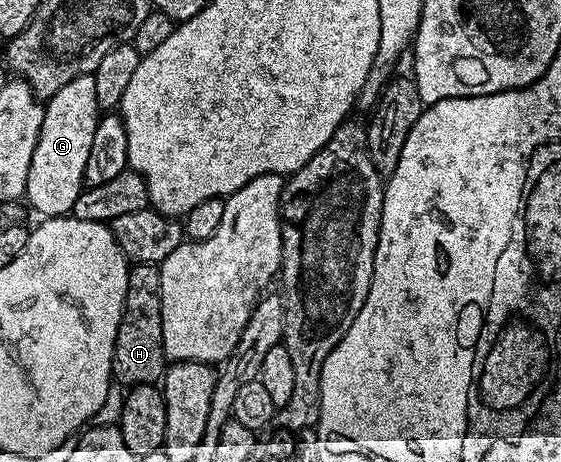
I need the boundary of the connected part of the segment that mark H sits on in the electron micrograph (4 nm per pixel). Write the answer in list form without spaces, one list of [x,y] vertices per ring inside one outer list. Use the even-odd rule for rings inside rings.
[[[137,264],[129,271],[125,307],[115,336],[113,377],[122,387],[132,388],[156,383],[166,369],[161,323],[161,271],[153,264]]]

